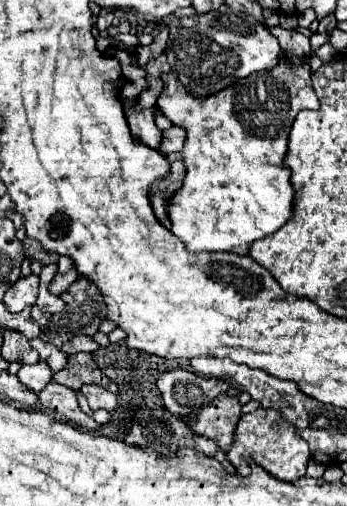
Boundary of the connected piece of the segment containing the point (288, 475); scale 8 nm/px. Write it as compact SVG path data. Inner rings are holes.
M257 408L255 412L241 416L241 420L237 424L237 430L235 430L235 444L227 452L229 462L237 468L237 472L241 476L249 476L251 474L249 456L257 464L265 462L265 466L269 466L269 462L273 462L273 460L279 460L277 470L271 470L275 476L279 476L279 480L293 482L293 480L297 480L297 478L301 478L305 474L307 462L311 458L309 456L307 442L299 436L299 432L295 432L295 426L293 424L287 424L285 420L277 420L275 416L279 416L279 412L275 412L275 408ZM261 450L279 450L279 452L273 452L273 456L269 452L269 456L263 458L263 452Z

